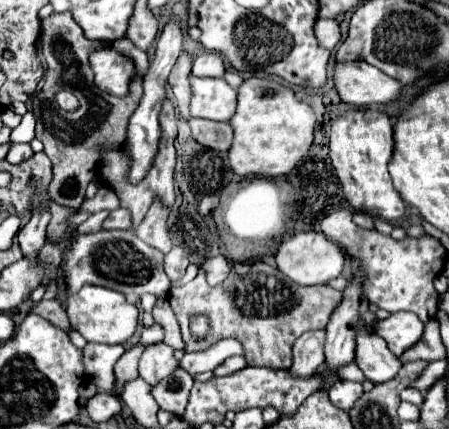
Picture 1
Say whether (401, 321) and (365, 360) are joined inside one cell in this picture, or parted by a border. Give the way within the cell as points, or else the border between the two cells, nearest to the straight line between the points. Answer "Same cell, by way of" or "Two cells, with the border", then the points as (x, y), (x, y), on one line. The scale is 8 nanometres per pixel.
Two cells, with the border (372, 326), (373, 331), (386, 340), (391, 353), (394, 353), (395, 357), (399, 357)

